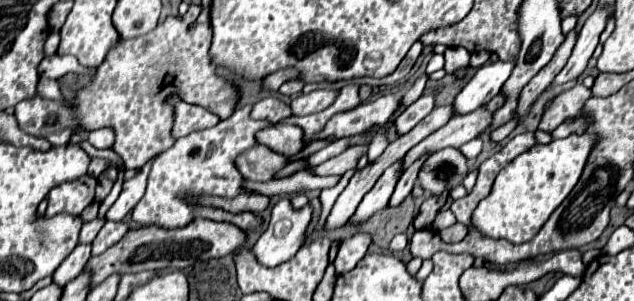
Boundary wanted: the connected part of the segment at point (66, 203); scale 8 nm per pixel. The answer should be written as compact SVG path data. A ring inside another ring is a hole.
M89 174L75 182L65 182L59 188L53 188L45 218L53 218L57 214L79 216L95 198L97 180Z

